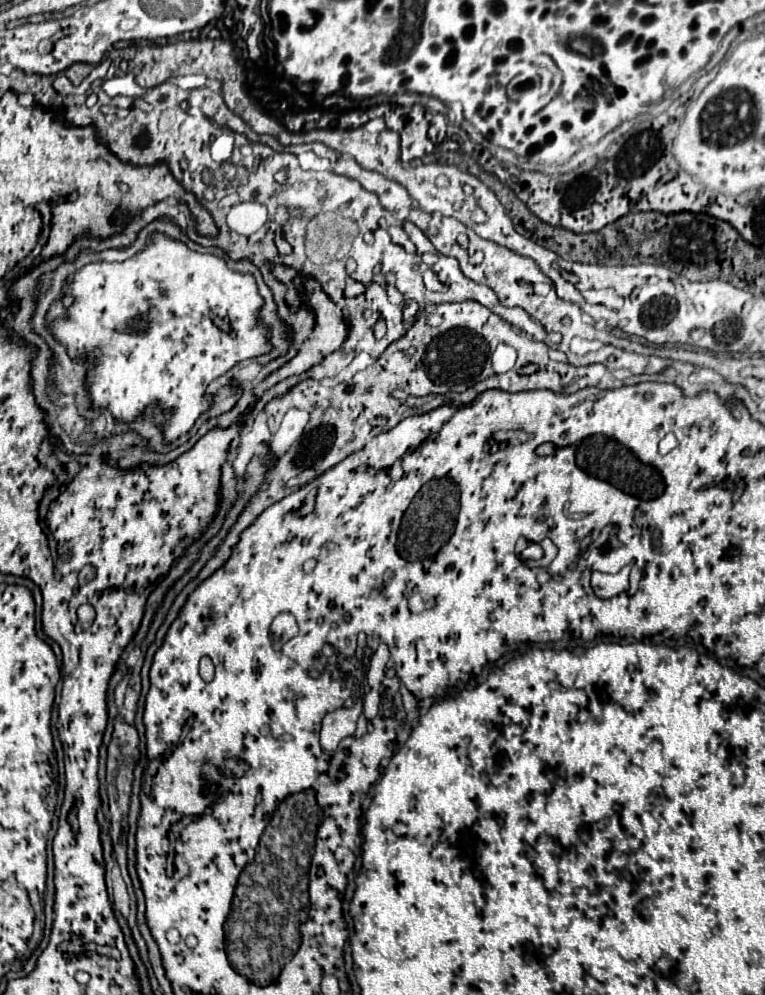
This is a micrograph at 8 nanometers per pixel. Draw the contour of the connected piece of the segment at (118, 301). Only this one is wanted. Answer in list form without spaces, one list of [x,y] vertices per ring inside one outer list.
[[[155,234],[149,248],[127,262],[87,264],[73,276],[65,292],[75,296],[75,302],[69,310],[65,310],[61,302],[55,302],[47,314],[47,324],[55,338],[67,346],[71,356],[87,354],[97,360],[97,366],[89,374],[93,406],[107,408],[115,418],[131,422],[147,404],[159,402],[163,408],[171,410],[165,442],[173,442],[181,434],[187,434],[195,420],[211,406],[211,398],[203,392],[209,382],[237,362],[271,350],[267,344],[267,330],[257,324],[257,310],[263,298],[257,292],[255,278],[233,272],[223,258],[191,252],[187,246],[161,234]]]

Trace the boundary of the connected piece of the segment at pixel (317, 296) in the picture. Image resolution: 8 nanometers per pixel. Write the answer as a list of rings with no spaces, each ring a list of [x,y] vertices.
[[[273,264],[273,274],[275,274],[277,280],[281,280],[281,282],[287,284],[287,294],[285,294],[287,306],[291,306],[291,308],[295,308],[295,310],[299,310],[301,306],[309,306],[309,310],[315,314],[315,328],[313,328],[313,332],[311,332],[311,336],[305,340],[303,348],[297,352],[297,356],[291,358],[287,364],[283,364],[283,366],[281,366],[279,370],[275,370],[273,374],[269,374],[269,376],[253,390],[253,394],[261,394],[261,392],[269,390],[271,386],[275,386],[277,382],[281,382],[283,378],[289,378],[289,376],[295,376],[295,374],[305,374],[311,366],[321,364],[327,354],[331,354],[331,352],[335,352],[335,350],[339,350],[339,348],[343,346],[343,342],[347,340],[349,330],[351,330],[351,326],[349,326],[349,322],[347,322],[343,310],[323,292],[321,284],[319,284],[315,278],[303,276],[301,272],[297,272],[295,268],[289,268],[289,266],[285,266],[285,264]]]

